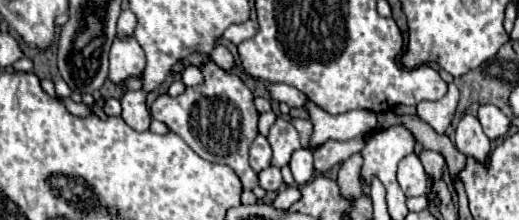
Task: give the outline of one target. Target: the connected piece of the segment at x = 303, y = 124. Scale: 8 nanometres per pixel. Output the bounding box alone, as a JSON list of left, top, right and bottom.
[292,118,312,148]

